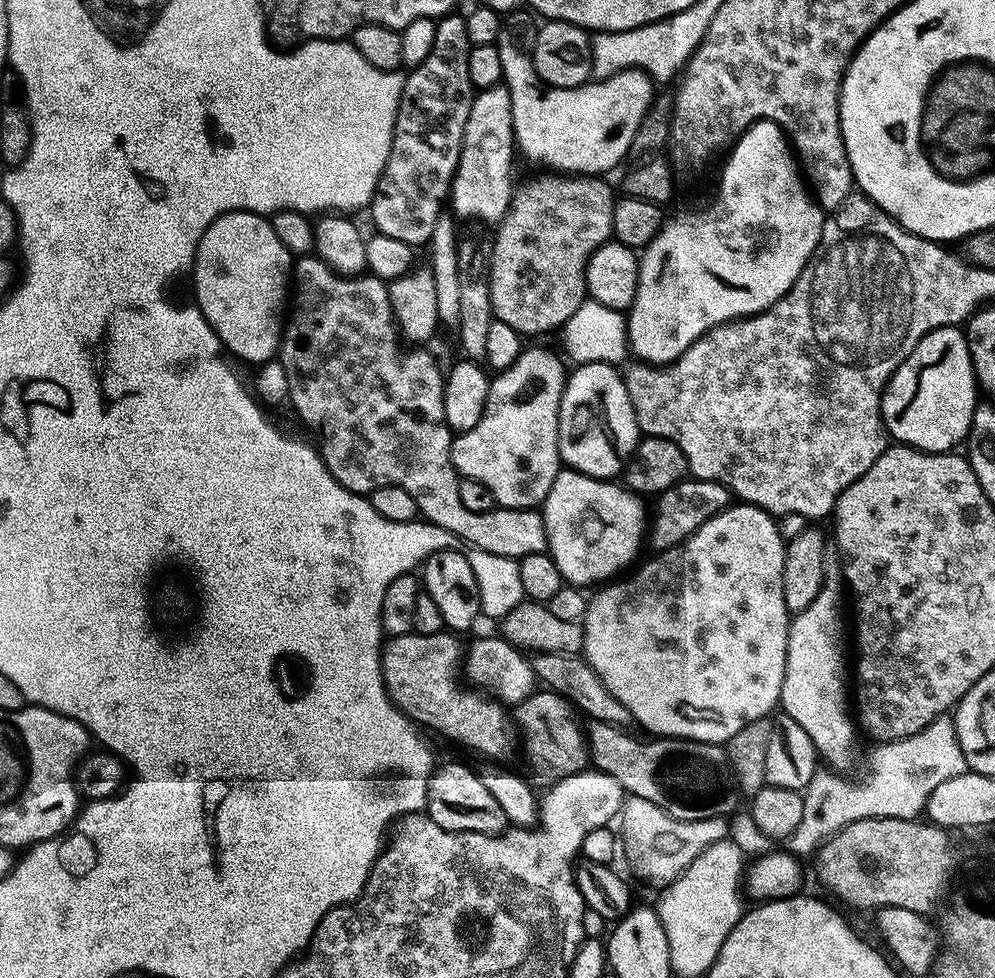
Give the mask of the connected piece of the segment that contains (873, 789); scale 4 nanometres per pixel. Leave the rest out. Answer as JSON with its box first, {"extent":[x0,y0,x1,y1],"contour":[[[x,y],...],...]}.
{"extent":[788,719,969,860],"contour":[[[951,719],[933,722],[922,734],[878,748],[870,762],[870,786],[840,780],[831,771],[821,771],[803,793],[805,817],[788,841],[789,853],[806,860],[817,855],[823,844],[853,823],[868,819],[916,820],[925,815],[928,800],[950,778],[969,771]]]}

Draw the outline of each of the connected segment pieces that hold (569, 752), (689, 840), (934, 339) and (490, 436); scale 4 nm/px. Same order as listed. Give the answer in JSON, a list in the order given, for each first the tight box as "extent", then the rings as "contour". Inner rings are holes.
[{"extent":[514,690,590,778],"contour":[[[540,690],[526,702],[515,705],[514,720],[520,723],[524,731],[524,748],[528,751],[528,760],[540,772],[545,772],[551,778],[573,776],[576,772],[583,772],[590,764],[590,748],[580,737],[580,728],[572,724],[577,713],[568,700],[561,698],[553,691]],[[516,712],[516,716],[515,716]],[[548,720],[556,720],[556,732],[548,725]],[[572,744],[572,748],[567,748]]]},{"extent":[622,799,729,886],"contour":[[[633,799],[627,805],[628,833],[623,834],[622,844],[628,847],[628,860],[648,884],[667,886],[675,882],[707,848],[729,839],[729,821],[703,820],[682,822],[666,810],[645,800]]]},{"extent":[882,327,978,454],"contour":[[[959,327],[939,328],[917,346],[889,380],[882,409],[884,426],[891,439],[901,445],[920,452],[948,454],[955,444],[967,441],[977,403],[978,385],[967,335]]]},{"extent":[451,347,569,510],"contour":[[[525,347],[520,353],[518,362],[514,362],[514,366],[510,366],[505,372],[499,373],[492,380],[492,389],[490,390],[490,398],[488,399],[488,409],[486,414],[482,414],[482,422],[478,422],[478,426],[474,426],[474,430],[459,433],[452,442],[451,458],[456,467],[456,473],[465,480],[473,480],[474,482],[482,482],[482,486],[487,486],[490,494],[494,494],[497,505],[502,508],[513,508],[514,510],[539,509],[547,500],[547,495],[554,487],[555,479],[558,478],[562,469],[562,461],[560,459],[560,407],[562,406],[562,398],[564,397],[564,388],[568,385],[569,373],[564,372],[565,361],[562,359],[559,351],[551,352],[548,348],[532,348]]]}]

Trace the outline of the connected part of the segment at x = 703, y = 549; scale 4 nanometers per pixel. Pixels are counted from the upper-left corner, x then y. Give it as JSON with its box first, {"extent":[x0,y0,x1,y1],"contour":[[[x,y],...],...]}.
{"extent":[582,503,790,746],"contour":[[[733,503],[726,511],[718,513],[713,520],[706,522],[694,535],[677,548],[653,555],[649,564],[644,564],[629,580],[617,579],[601,587],[596,597],[586,604],[582,616],[584,646],[582,656],[592,668],[594,674],[604,684],[606,690],[629,712],[633,721],[645,728],[645,733],[660,738],[678,740],[697,740],[707,744],[728,746],[731,740],[751,723],[772,714],[780,708],[780,695],[786,676],[786,658],[788,657],[788,626],[790,613],[784,597],[784,563],[786,541],[780,533],[777,517],[763,512],[753,504]]]}

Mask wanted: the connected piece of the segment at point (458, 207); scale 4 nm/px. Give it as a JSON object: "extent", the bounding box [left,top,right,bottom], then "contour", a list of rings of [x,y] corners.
{"extent":[450,122,516,226],"contour":[[[490,122],[490,134],[470,134],[470,125],[466,124],[463,152],[450,197],[457,219],[478,218],[493,226],[503,223],[515,196],[516,184],[512,182],[514,154],[516,155],[516,135],[513,122],[506,122],[504,134],[498,134],[496,122]]]}

